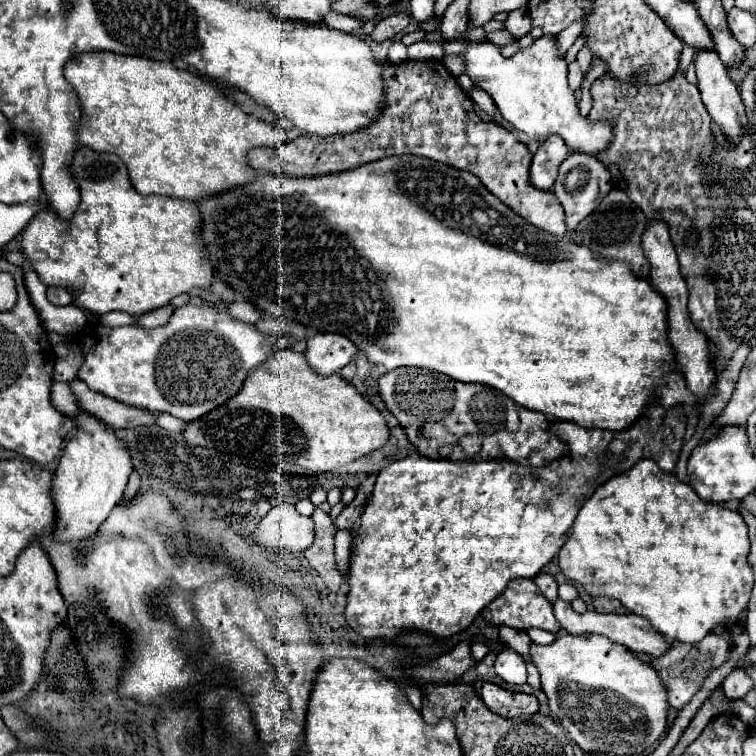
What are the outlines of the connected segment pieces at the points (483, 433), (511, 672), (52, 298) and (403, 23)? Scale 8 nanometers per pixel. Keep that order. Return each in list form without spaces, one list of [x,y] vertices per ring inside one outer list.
[[[399,367],[379,379],[379,393],[409,435],[407,439],[411,445],[429,459],[437,457],[441,445],[453,445],[451,461],[467,459],[459,447],[459,439],[467,433],[481,441],[483,449],[479,459],[483,461],[509,459],[539,467],[561,459],[567,453],[567,445],[549,431],[551,423],[543,413],[529,411],[487,385],[461,383],[427,369]]]
[[[503,649],[501,653],[497,653],[495,671],[505,683],[511,683],[511,685],[525,683],[525,661],[513,649]]]
[[[49,287],[47,289],[47,299],[53,305],[71,305],[75,301],[73,293],[69,289],[61,289],[61,287]]]
[[[401,11],[401,13],[397,13],[397,15],[391,15],[391,17],[383,19],[383,21],[379,21],[371,37],[373,37],[373,41],[377,41],[377,43],[389,41],[395,33],[403,31],[409,23],[411,23],[411,13],[409,13],[409,11]]]

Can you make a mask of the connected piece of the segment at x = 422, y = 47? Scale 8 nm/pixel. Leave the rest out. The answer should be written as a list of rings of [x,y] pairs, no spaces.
[[[417,41],[409,45],[409,59],[443,59],[441,43]]]

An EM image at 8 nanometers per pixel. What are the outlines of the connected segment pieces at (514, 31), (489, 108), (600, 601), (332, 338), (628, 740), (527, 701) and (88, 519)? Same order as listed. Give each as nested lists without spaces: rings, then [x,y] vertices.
[[[527,9],[511,11],[509,17],[507,17],[507,21],[505,21],[505,27],[507,27],[507,31],[509,31],[515,39],[525,37],[525,35],[533,29],[533,25],[531,25],[531,17],[529,17]]]
[[[473,87],[469,95],[471,95],[471,99],[475,101],[475,105],[479,105],[479,107],[481,107],[481,109],[483,109],[487,115],[493,115],[493,113],[497,111],[497,109],[495,109],[495,103],[491,101],[491,97],[489,97],[489,95],[487,95],[483,89]]]
[[[593,597],[591,603],[593,603],[593,609],[599,611],[599,613],[611,613],[611,611],[621,609],[619,601],[617,599],[609,599],[609,597]]]
[[[317,333],[315,337],[307,339],[307,349],[305,349],[305,357],[309,361],[309,365],[321,373],[321,375],[329,375],[329,373],[337,373],[339,369],[343,369],[347,363],[353,361],[353,357],[357,355],[357,347],[351,339],[347,339],[341,333]]]
[[[565,633],[551,645],[531,645],[531,657],[539,669],[541,689],[549,699],[551,713],[561,721],[583,753],[641,755],[665,733],[669,715],[667,687],[649,663],[627,651],[623,645],[609,641],[607,637],[575,637]]]
[[[477,683],[475,685],[479,697],[493,713],[499,713],[501,717],[519,717],[519,715],[533,715],[539,711],[539,701],[535,695],[507,691],[493,683]]]
[[[79,411],[75,417],[77,433],[67,443],[59,467],[53,475],[53,491],[57,507],[57,525],[55,539],[57,541],[81,541],[97,533],[99,525],[107,519],[111,509],[121,501],[123,491],[127,487],[129,473],[133,471],[131,455],[127,445],[123,445],[111,427],[107,427],[101,419],[91,413]]]

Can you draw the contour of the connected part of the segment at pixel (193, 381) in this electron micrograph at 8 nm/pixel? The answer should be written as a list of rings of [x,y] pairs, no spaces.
[[[183,305],[179,309],[175,309],[171,321],[163,327],[157,327],[157,329],[151,329],[151,331],[145,331],[141,327],[135,327],[135,325],[129,325],[129,327],[115,327],[115,329],[109,329],[109,327],[95,327],[95,329],[89,329],[85,333],[93,333],[93,335],[85,335],[81,337],[81,345],[85,349],[85,363],[83,367],[79,369],[79,379],[85,381],[89,385],[89,389],[95,389],[103,395],[109,395],[111,399],[117,399],[121,403],[127,403],[127,405],[135,405],[135,407],[141,407],[141,409],[149,409],[149,411],[155,411],[155,413],[169,413],[173,417],[179,417],[183,421],[195,421],[195,419],[201,419],[203,415],[211,413],[213,409],[221,407],[223,403],[227,403],[231,397],[235,397],[239,393],[239,389],[243,387],[243,381],[247,379],[247,375],[257,369],[259,365],[263,365],[271,353],[277,353],[281,349],[289,349],[289,347],[295,347],[295,341],[285,337],[285,335],[263,335],[255,329],[255,325],[249,325],[249,323],[243,323],[243,321],[237,321],[233,319],[227,309],[215,309],[213,305]]]

